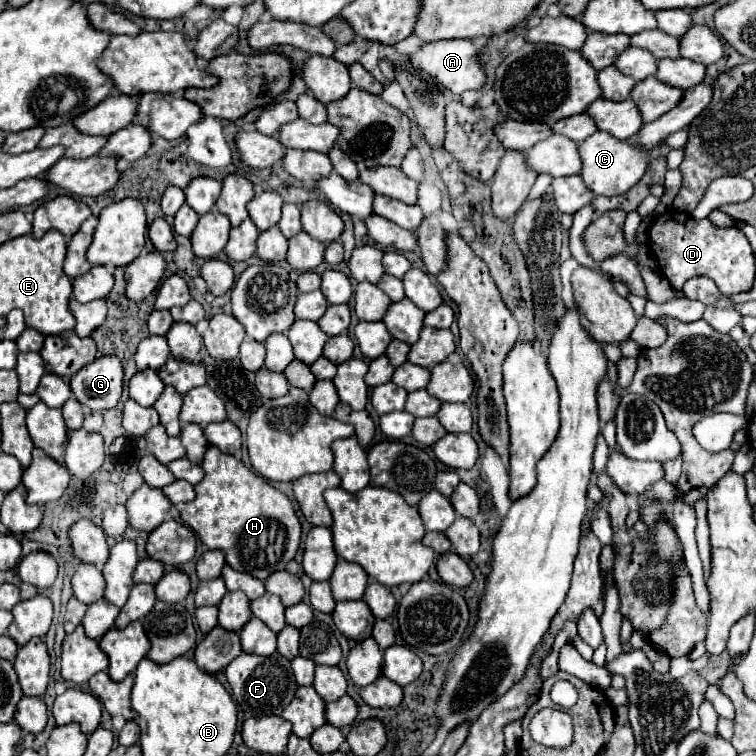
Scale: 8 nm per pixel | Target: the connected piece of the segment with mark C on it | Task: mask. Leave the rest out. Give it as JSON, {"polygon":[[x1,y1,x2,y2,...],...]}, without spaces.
{"polygon":[[605,131,593,133,589,139,585,139,579,145,579,153,583,159,581,177,589,189,593,189,595,195,623,195,633,185,641,181,641,177,647,171,647,165,651,161,651,155,647,149,639,149,633,141,627,139,615,139,613,135]]}

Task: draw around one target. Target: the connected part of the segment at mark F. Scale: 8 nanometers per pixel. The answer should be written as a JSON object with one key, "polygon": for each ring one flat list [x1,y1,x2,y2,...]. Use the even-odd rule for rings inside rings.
{"polygon":[[241,653,237,659,233,659,227,665,225,677,227,677,229,685,231,685,235,703,243,711,247,711,247,713,251,713,255,717,257,715,279,715,287,707,287,703,293,699,293,695,297,691,297,683,293,679,291,663,279,653,273,653,269,657]]}

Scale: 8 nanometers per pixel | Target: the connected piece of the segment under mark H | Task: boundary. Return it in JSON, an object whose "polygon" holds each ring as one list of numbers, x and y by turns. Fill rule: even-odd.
{"polygon":[[213,445,201,467,205,477,195,485,195,499,181,509,183,523,199,535,207,549,221,549,235,571,247,571,265,581,271,573,285,569,295,557,301,537,301,523,287,495]]}

